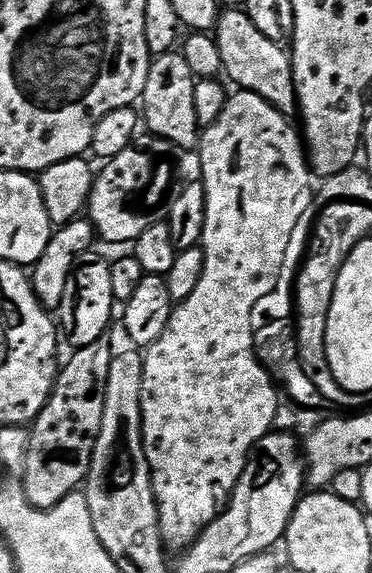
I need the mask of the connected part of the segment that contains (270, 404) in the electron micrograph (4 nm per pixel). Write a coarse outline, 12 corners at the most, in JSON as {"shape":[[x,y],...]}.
{"shape":[[237,89],[198,143],[194,292],[143,351],[169,551],[228,506],[276,424],[248,310],[314,175]]}

